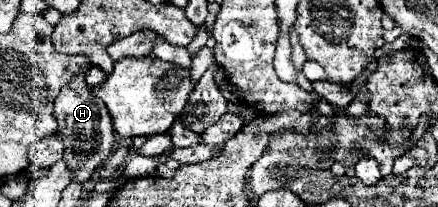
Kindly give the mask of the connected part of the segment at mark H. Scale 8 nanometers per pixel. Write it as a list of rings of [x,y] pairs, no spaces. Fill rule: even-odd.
[[[79,72],[77,76],[71,78],[71,84],[65,84],[59,90],[59,96],[55,98],[55,112],[53,116],[59,122],[59,136],[65,144],[65,154],[63,158],[67,160],[67,166],[75,172],[75,182],[85,182],[91,178],[95,168],[101,168],[105,160],[113,152],[113,124],[111,116],[107,112],[107,106],[99,96],[95,96],[95,88],[87,86],[85,82],[85,72]]]

